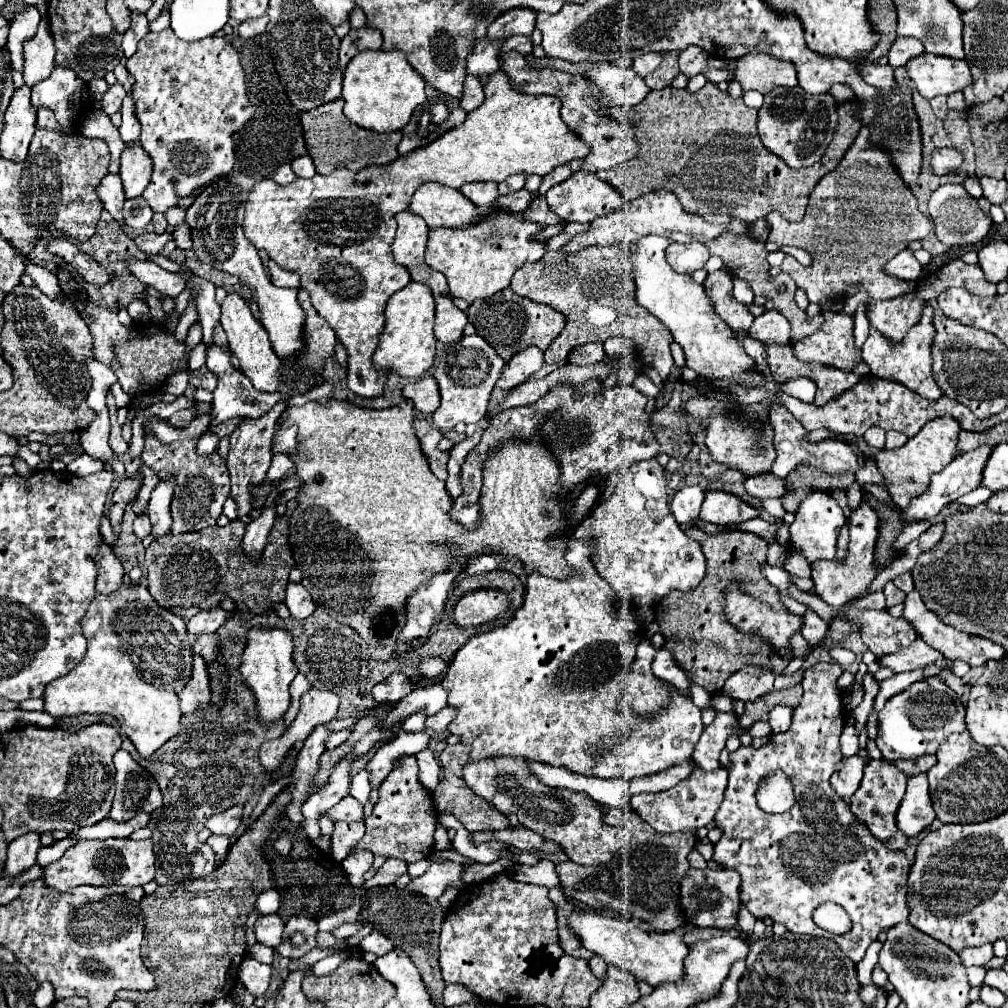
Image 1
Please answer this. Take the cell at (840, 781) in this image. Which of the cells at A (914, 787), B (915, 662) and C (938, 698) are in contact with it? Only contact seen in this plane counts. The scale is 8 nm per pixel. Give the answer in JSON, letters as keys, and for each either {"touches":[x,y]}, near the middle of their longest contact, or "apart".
{"A":"apart","B":"apart","C":"apart"}

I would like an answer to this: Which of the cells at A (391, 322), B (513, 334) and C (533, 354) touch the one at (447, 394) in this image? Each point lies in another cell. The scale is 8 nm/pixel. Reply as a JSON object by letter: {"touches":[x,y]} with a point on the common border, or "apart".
{"A":{"touches":[435,362]},"B":{"touches":[491,346]},"C":{"touches":[501,374]}}

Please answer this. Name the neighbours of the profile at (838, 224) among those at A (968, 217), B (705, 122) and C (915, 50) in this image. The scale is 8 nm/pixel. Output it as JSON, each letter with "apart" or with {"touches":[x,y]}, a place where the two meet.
{"A":{"touches":[931,222]},"B":{"touches":[815,186]},"C":"apart"}

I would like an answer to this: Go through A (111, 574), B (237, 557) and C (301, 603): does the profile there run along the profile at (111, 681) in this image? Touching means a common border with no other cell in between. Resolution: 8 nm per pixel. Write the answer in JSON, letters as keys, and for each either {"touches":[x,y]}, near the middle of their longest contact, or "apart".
{"A":{"touches":[109,593]},"B":{"touches":[163,607]},"C":"apart"}

